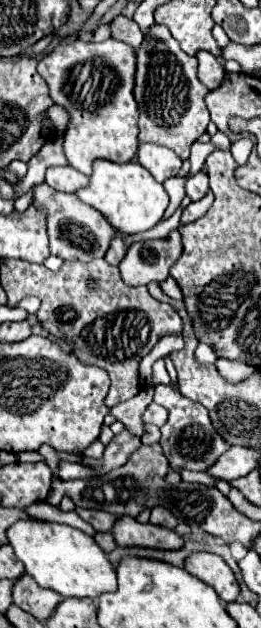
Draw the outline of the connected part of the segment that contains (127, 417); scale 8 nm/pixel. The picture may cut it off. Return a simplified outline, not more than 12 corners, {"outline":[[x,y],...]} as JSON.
{"outline":[[145,387],[109,409],[131,433],[143,435],[141,413],[153,401]]}

